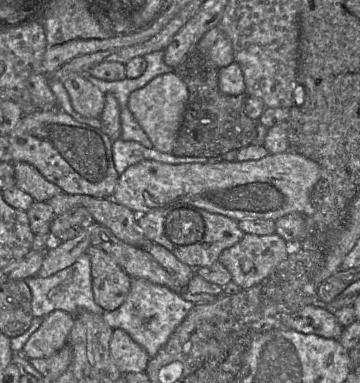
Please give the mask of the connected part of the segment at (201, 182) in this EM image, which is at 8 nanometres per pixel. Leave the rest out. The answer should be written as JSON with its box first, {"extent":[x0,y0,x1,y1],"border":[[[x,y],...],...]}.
{"extent":[111,151,322,221],"border":[[[293,151],[269,153],[259,160],[212,164],[168,164],[142,160],[119,175],[111,198],[137,215],[173,204],[190,204],[236,221],[275,221],[291,213],[312,217],[314,206],[311,194],[321,178],[322,171],[317,162]]]}

